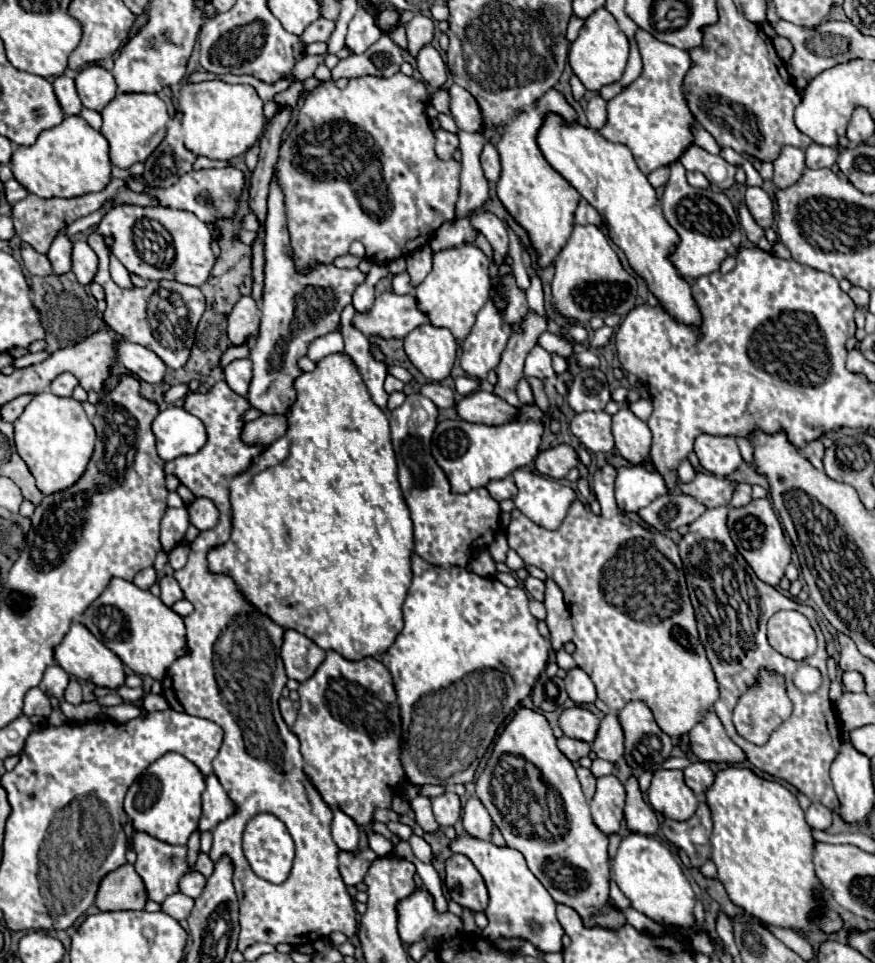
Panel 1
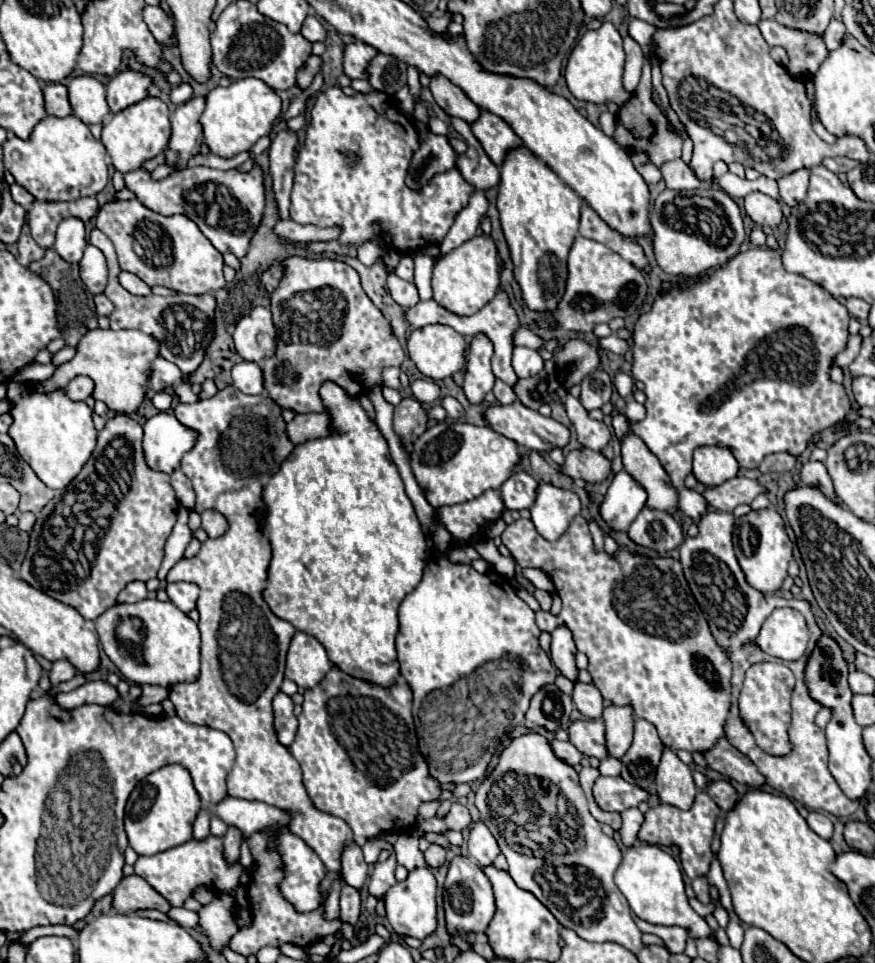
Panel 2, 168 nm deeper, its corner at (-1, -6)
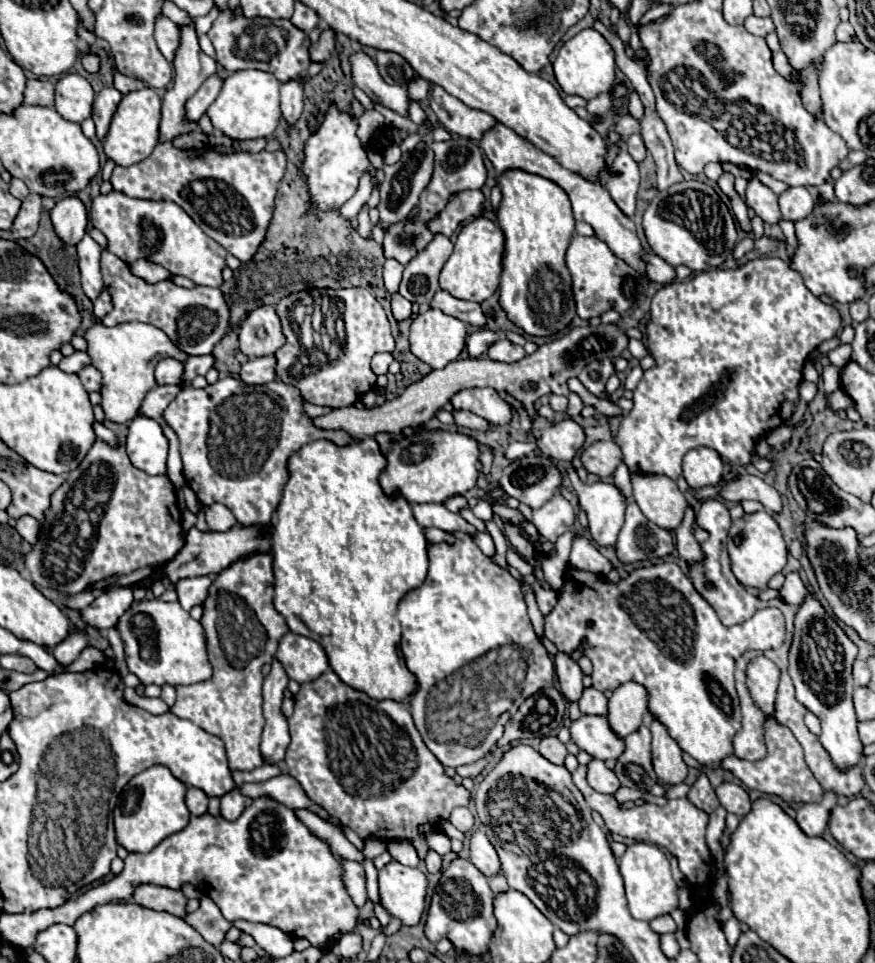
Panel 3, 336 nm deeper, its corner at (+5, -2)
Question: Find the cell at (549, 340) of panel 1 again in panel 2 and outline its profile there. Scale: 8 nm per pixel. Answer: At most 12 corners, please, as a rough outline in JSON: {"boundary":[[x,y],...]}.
{"boundary":[[516,329],[512,343],[538,349],[544,341],[530,329]]}

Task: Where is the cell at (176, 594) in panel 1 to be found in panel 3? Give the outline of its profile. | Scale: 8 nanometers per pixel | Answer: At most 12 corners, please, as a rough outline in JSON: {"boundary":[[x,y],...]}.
{"boundary":[[210,577],[180,579],[178,603],[190,611],[202,605]]}

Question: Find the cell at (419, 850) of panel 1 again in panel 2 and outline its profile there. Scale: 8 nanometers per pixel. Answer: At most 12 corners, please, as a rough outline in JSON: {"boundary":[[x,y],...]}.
{"boundary":[[416,867],[384,897],[396,933],[436,931],[436,879]]}

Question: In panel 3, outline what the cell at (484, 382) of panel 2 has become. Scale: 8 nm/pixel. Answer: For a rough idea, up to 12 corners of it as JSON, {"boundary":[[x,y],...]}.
{"boundary":[[492,387],[462,389],[454,409],[506,425],[512,407]]}

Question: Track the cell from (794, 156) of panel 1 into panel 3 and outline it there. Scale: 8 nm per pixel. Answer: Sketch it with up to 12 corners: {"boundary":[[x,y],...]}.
{"boundary":[[808,187],[778,195],[784,219],[804,219],[814,209]]}

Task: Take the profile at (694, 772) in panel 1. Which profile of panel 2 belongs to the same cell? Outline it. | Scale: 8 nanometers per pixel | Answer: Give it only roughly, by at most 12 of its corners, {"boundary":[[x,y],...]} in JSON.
{"boundary":[[710,781],[708,795],[728,813],[740,793],[728,781]]}

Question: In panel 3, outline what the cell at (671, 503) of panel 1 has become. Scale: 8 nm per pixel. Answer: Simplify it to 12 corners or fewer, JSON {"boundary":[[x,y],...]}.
{"boundary":[[636,503],[616,553],[622,563],[674,551],[672,531],[648,521]]}

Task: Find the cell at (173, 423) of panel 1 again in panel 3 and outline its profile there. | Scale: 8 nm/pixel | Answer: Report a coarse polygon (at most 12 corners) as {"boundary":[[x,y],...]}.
{"boundary":[[134,417],[130,461],[148,475],[166,473],[168,439],[158,421]]}

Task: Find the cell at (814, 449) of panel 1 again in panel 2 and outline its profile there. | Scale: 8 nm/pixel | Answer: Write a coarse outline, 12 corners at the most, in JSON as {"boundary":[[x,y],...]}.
{"boundary":[[808,461],[800,469],[804,485],[818,487],[840,503],[824,463]]}

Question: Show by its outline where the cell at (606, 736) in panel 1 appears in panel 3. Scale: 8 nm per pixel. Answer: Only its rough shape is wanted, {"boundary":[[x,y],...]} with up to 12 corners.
{"boundary":[[624,683],[608,701],[610,729],[624,739],[646,715],[646,689]]}

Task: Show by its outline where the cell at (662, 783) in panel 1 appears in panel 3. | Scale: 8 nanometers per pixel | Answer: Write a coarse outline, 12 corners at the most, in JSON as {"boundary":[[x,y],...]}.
{"boundary":[[656,719],[652,763],[664,785],[682,783],[682,749]]}

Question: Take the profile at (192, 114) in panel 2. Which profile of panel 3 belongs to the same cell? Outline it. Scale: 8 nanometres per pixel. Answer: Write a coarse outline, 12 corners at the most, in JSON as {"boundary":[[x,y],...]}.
{"boundary":[[208,77],[186,101],[186,121],[198,123],[218,97],[222,79]]}

